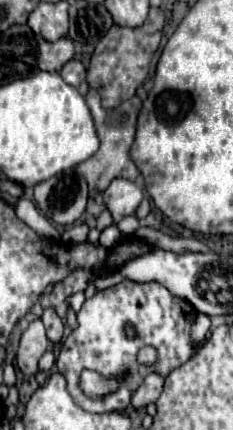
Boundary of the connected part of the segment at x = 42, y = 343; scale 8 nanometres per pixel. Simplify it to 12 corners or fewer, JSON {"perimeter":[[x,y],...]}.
{"perimeter":[[42,320],[30,322],[20,338],[16,364],[36,374],[48,350]]}

